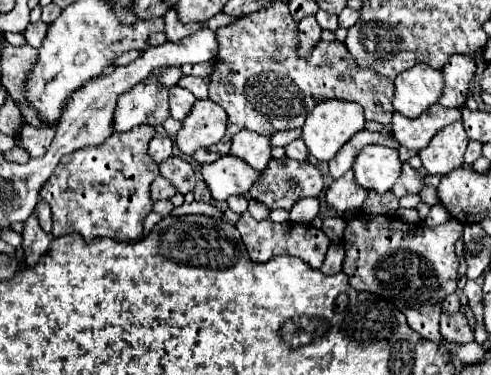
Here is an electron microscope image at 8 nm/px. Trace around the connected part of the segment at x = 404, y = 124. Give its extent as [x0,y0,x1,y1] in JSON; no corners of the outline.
[392,103,462,151]

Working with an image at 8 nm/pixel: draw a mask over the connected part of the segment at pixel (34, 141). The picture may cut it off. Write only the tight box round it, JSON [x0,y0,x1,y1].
[18,125,54,157]

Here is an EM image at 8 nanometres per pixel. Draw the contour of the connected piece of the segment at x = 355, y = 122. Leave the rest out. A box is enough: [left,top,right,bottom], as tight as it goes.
[302,99,364,161]

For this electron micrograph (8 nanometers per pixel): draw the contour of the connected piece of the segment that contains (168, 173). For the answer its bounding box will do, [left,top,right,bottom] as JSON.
[160,157,194,195]

